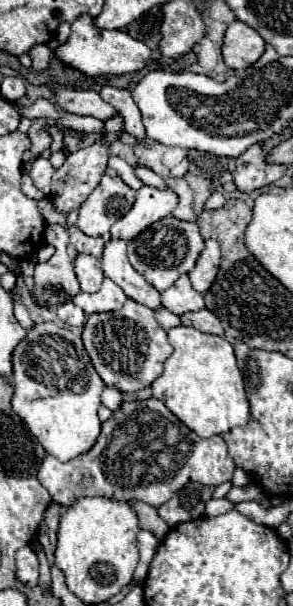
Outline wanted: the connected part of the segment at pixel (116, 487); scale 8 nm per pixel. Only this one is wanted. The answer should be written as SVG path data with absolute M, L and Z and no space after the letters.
M150 398L150 400L144 400L144 402L124 402L124 404L110 416L110 420L106 420L106 422L102 424L102 430L100 430L100 436L98 436L98 440L96 440L96 444L94 444L88 452L84 452L84 456L76 456L76 458L72 458L72 460L68 460L68 462L60 462L60 460L56 460L54 456L46 454L44 460L42 460L42 466L40 466L40 470L38 470L38 480L40 480L40 484L50 492L52 500L56 500L56 502L62 504L62 506L70 506L70 504L72 504L76 498L80 498L80 496L110 496L110 498L118 498L118 500L142 500L142 502L158 508L160 504L168 502L168 500L172 498L172 494L178 492L186 482L196 480L196 482L200 482L200 484L218 486L218 484L222 484L222 482L232 480L234 468L236 468L236 466L234 466L234 460L230 458L228 448L226 448L226 442L224 442L220 436L212 436L212 438L202 440L202 438L196 436L188 426L184 426L160 400Z

